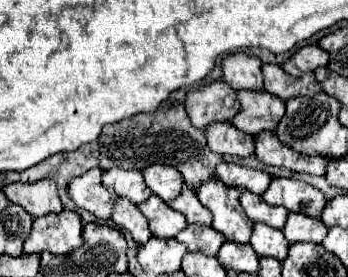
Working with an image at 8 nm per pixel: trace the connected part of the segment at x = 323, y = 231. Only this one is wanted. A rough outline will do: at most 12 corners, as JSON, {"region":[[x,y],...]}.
{"region":[[289,213],[283,233],[289,243],[321,243],[321,219]]}

